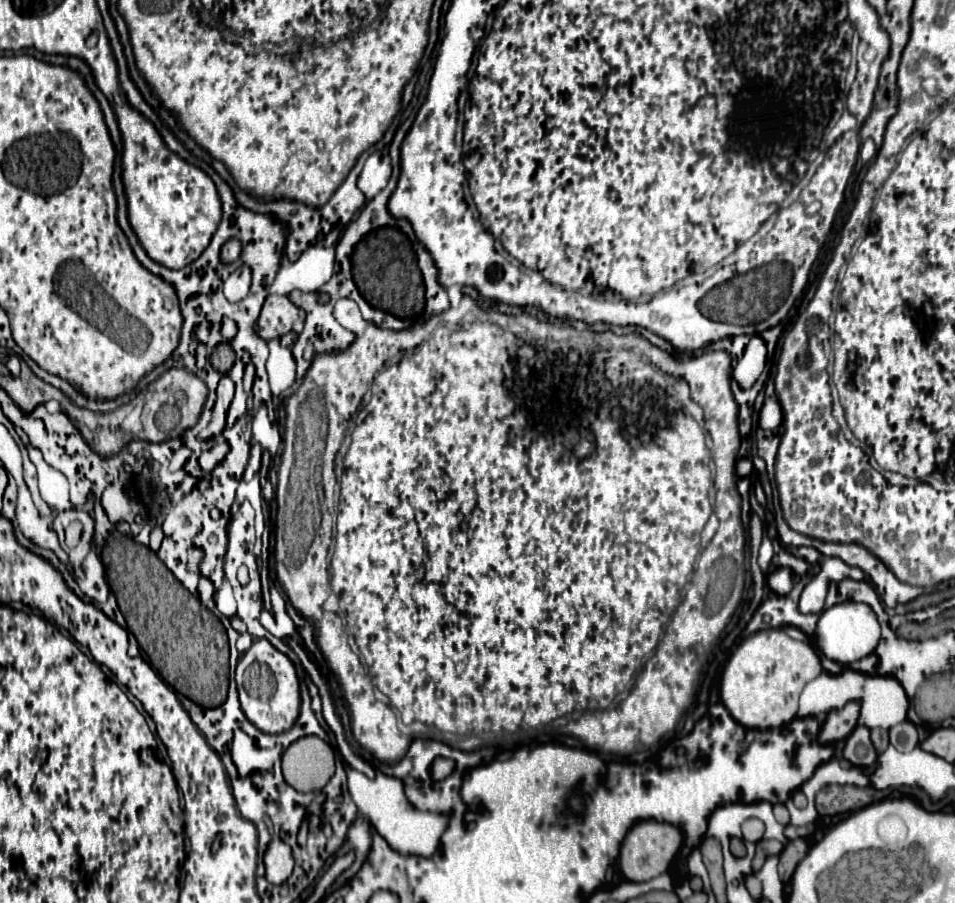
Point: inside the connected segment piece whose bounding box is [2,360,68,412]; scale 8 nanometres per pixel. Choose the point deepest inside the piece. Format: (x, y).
(27, 390)

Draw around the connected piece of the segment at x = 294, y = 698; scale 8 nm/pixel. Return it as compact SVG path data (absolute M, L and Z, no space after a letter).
M260 638L260 640L252 642L250 650L239 659L235 671L235 680L236 674L240 676L252 662L264 662L264 664L268 664L268 668L272 670L272 674L274 674L274 678L276 678L276 688L274 688L272 696L266 698L266 700L252 698L252 696L248 696L248 694L239 694L242 712L244 712L246 718L248 718L256 728L260 728L262 732L278 734L278 732L290 730L292 724L296 722L298 710L300 710L300 686L298 686L298 676L296 676L294 664L292 664L282 652L278 652L266 638Z

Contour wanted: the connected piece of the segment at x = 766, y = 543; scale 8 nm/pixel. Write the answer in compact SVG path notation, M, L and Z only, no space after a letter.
M764 536L759 549L758 564L765 574L768 572L773 555L772 540L768 536Z

